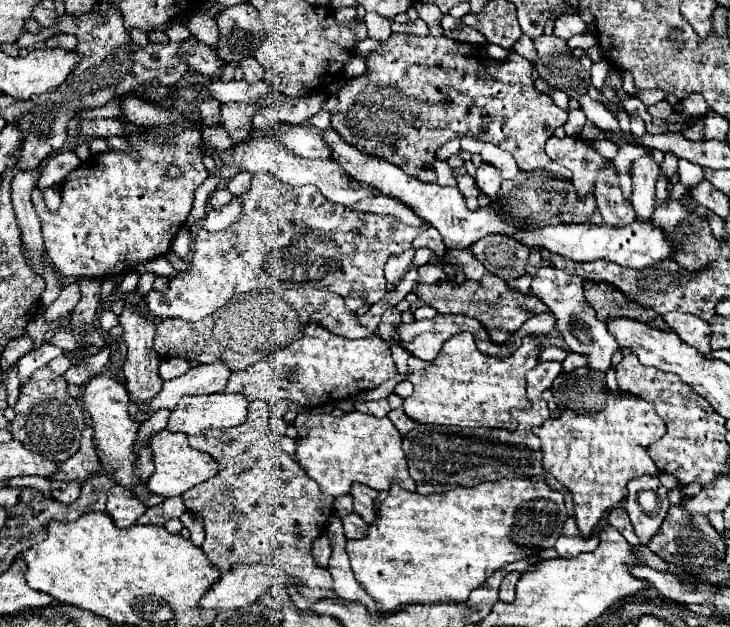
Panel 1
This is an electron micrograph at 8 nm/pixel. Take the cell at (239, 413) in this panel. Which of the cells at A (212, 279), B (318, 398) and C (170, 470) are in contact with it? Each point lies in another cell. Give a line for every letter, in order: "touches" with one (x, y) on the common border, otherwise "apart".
A: apart
B: touches (238, 392)
C: touches (176, 431)

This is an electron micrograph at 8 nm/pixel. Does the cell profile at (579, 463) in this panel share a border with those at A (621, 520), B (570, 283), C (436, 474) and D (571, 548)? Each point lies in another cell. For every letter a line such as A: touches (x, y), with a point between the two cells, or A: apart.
A: touches (612, 508)
B: touches (595, 370)
C: touches (540, 450)
D: touches (583, 535)

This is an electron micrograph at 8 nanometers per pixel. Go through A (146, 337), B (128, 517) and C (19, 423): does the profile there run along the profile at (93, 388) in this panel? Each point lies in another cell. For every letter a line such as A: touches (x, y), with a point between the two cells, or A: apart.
A: touches (127, 391)
B: touches (125, 485)
C: touches (82, 406)

